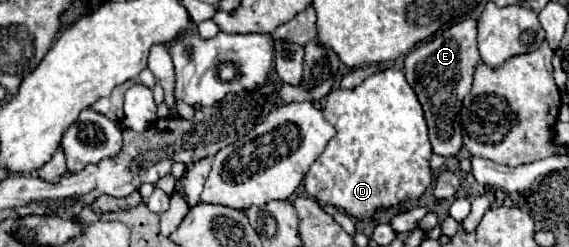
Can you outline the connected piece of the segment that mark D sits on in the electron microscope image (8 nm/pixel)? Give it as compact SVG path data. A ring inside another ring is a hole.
M384 69L354 89L330 91L324 117L338 133L304 179L306 195L320 205L332 205L360 221L372 221L380 209L420 199L432 187L432 147L424 111L402 71Z

